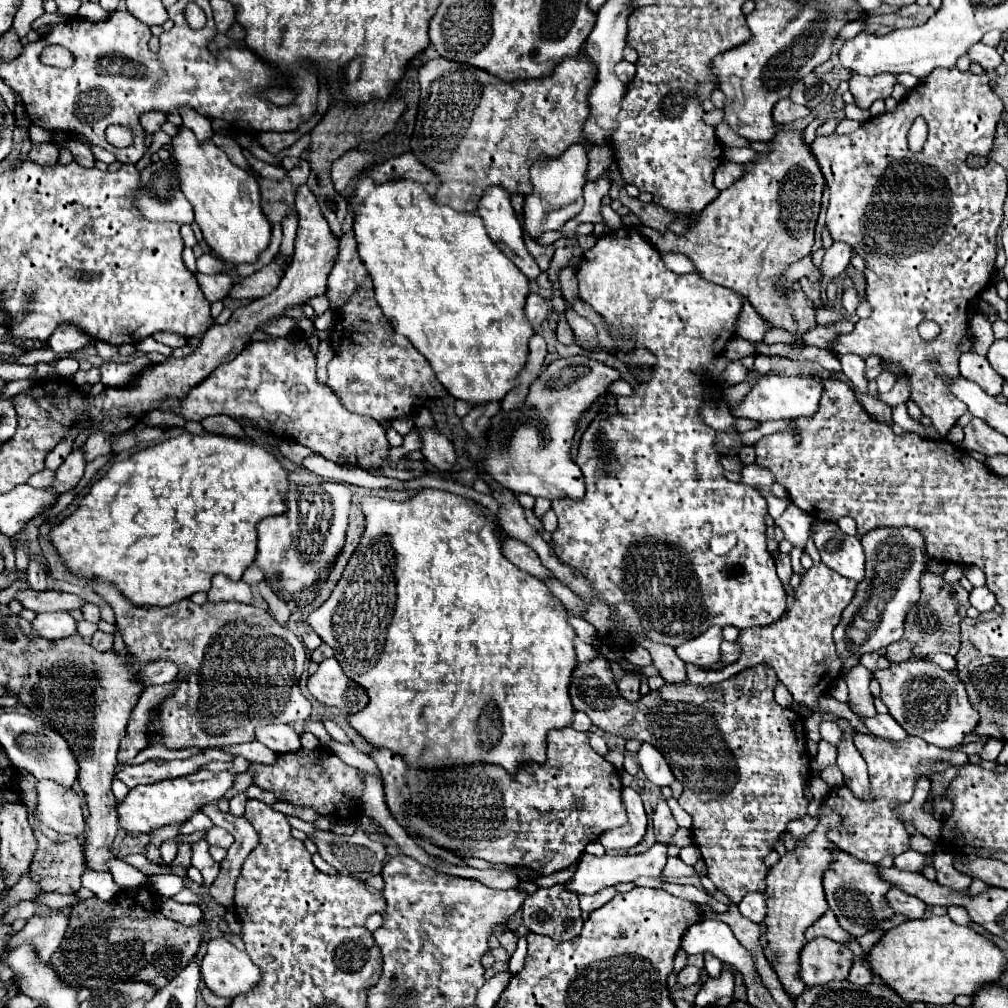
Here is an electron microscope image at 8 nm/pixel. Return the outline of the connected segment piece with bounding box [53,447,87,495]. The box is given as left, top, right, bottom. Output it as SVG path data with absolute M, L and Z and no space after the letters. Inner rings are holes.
M77 447L69 453L69 457L63 461L63 465L57 469L57 479L53 483L53 491L59 495L59 493L65 493L69 489L73 489L79 479L83 477L83 471L85 471L85 453L83 453L83 447Z

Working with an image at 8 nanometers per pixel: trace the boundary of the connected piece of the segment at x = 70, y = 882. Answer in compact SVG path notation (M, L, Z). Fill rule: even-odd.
M39 837L39 847L31 865L33 873L37 873L35 877L41 885L41 893L55 891L67 895L79 891L81 873L87 869L83 837L63 843Z

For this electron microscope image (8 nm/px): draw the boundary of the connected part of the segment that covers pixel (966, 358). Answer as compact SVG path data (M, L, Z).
M967 351L967 353L961 355L961 359L959 359L959 373L965 379L977 383L989 395L999 395L1001 393L1001 385L1005 381L1001 375L997 375L991 369L987 357L977 355L973 351Z

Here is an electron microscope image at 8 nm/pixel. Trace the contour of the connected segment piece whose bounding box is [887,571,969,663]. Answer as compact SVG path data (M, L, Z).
M925 571L921 575L921 599L907 613L905 633L901 641L887 647L887 659L891 663L907 661L907 657L929 657L933 653L957 655L959 651L959 621L969 609L969 593L959 583L947 583L943 577Z

